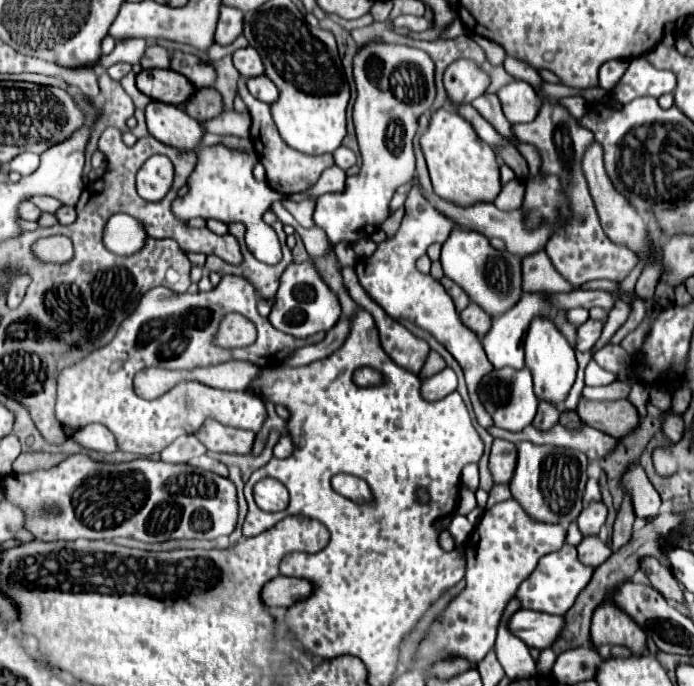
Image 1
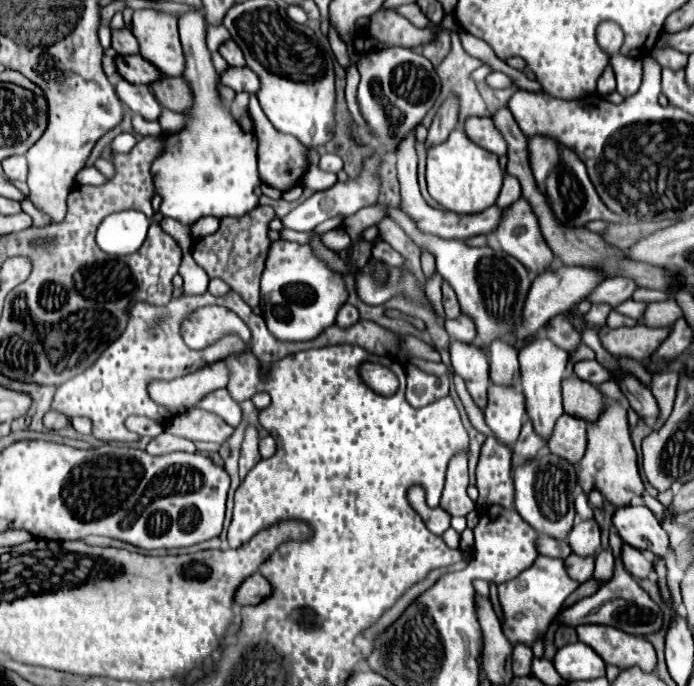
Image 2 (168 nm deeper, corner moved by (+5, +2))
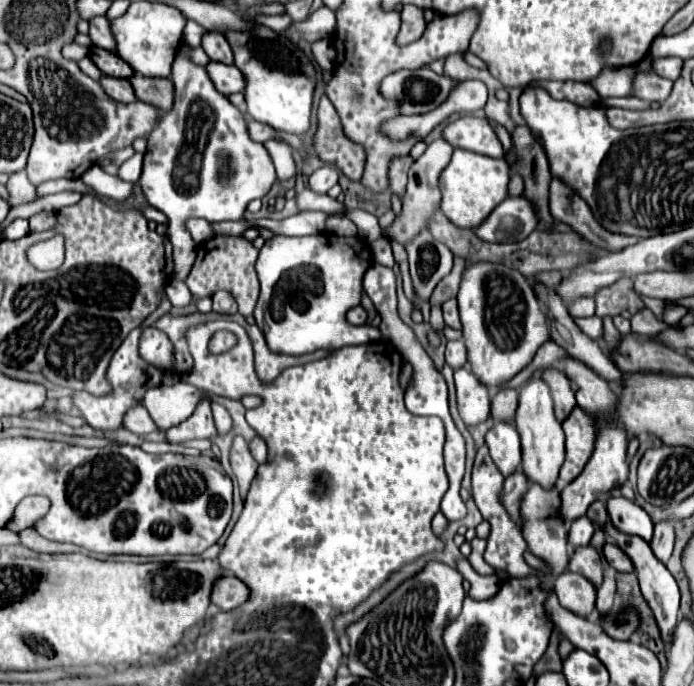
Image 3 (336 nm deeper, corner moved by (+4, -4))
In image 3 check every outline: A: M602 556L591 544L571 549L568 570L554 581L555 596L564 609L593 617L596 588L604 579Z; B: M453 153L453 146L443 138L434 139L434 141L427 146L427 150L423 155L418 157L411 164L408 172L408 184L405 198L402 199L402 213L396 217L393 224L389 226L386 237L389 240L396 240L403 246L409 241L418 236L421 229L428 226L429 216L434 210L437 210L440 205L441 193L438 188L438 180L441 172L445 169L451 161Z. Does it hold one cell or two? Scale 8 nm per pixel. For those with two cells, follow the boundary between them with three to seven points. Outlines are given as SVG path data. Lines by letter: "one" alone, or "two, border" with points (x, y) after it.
A: two, border (568, 571), (577, 572), (584, 576), (595, 588)
B: one

